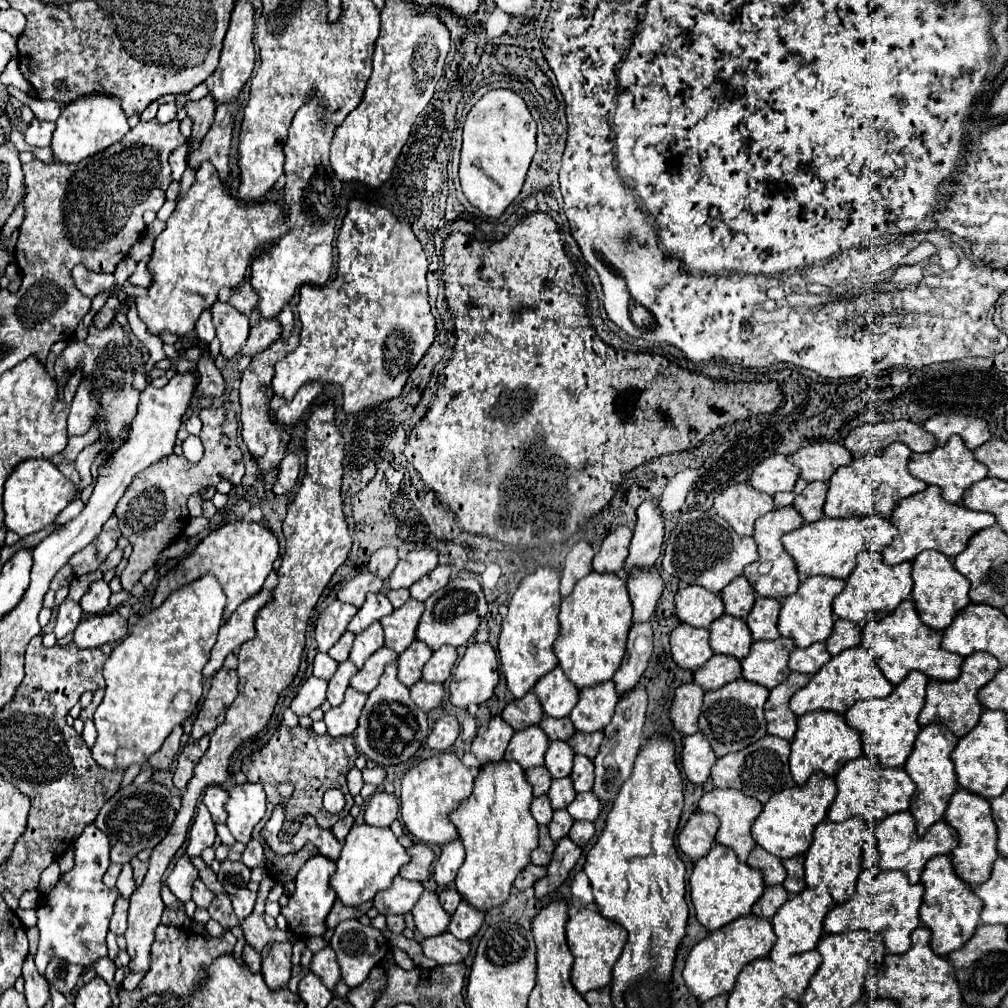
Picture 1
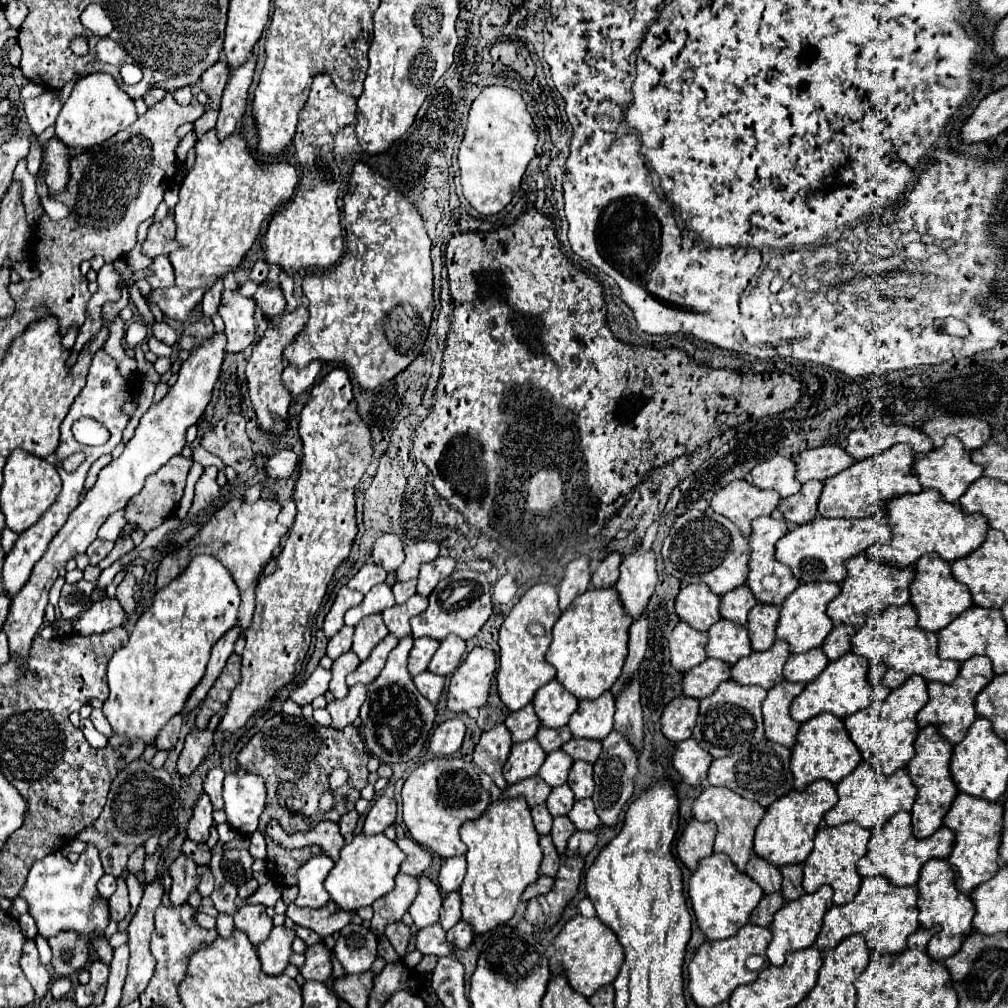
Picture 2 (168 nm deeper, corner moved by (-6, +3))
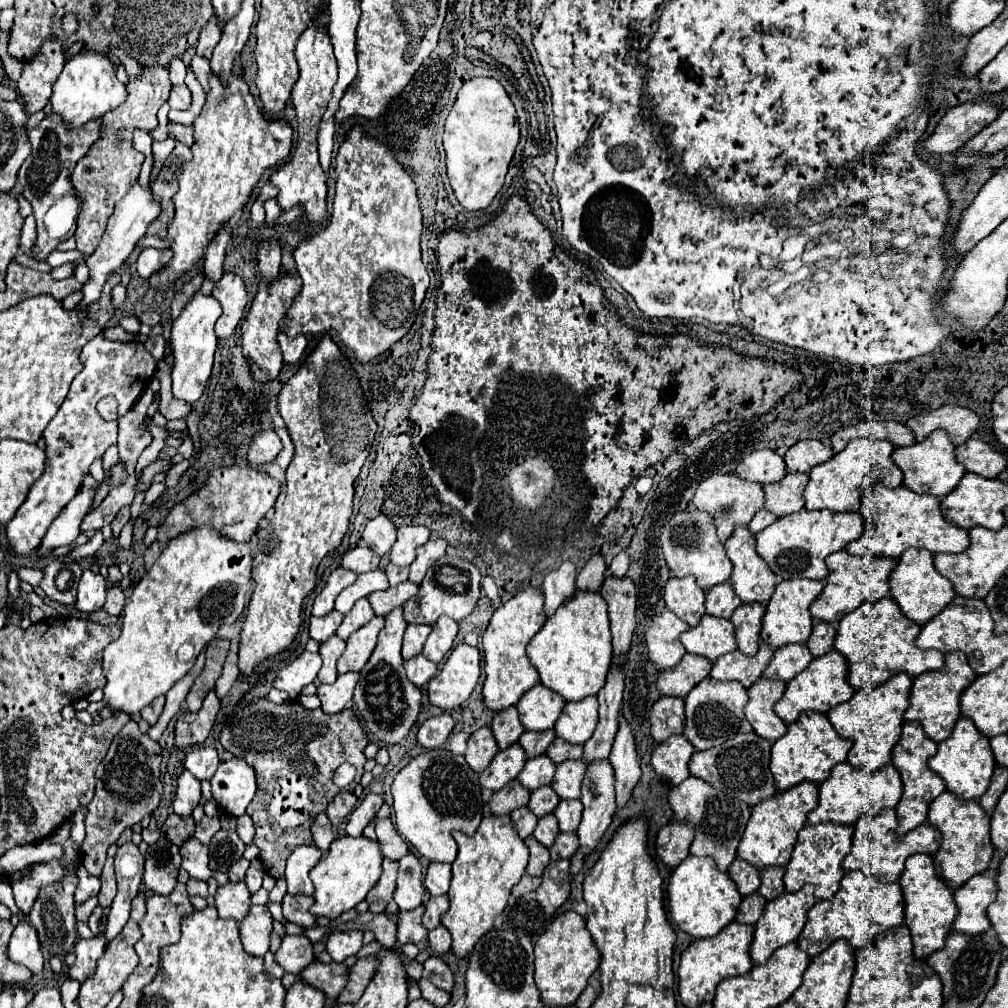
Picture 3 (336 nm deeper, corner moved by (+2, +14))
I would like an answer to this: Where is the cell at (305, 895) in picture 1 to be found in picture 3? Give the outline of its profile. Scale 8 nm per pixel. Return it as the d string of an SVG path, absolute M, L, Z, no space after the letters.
M299 846L287 858L285 880L287 894L313 894L313 882L309 880L309 870L321 860L321 850L317 846Z

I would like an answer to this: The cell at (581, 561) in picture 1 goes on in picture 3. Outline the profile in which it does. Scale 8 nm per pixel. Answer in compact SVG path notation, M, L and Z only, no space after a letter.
M563 562L557 570L545 576L541 592L545 596L543 610L547 616L553 616L555 610L575 594L575 576L577 570L571 562Z

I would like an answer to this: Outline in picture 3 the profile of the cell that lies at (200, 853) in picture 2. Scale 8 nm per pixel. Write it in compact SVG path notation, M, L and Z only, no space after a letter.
M169 814L163 828L161 828L163 836L169 838L169 842L181 846L189 836L193 836L195 832L195 820L191 816L177 816L177 814Z

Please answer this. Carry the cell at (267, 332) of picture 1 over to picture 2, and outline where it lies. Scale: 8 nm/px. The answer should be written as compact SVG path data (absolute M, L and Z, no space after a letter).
M269 279L263 281L257 289L257 293L253 295L253 299L267 319L273 319L273 317L279 317L281 313L285 313L285 299L283 299L279 283L275 283L275 281L269 281Z

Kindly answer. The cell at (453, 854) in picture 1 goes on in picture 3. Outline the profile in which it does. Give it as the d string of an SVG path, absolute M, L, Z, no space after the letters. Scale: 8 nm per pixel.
M429 864L423 880L429 896L447 894L449 882L451 882L451 864Z

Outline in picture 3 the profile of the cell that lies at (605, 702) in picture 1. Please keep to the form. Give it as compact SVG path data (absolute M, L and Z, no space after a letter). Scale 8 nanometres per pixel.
M589 696L581 702L567 702L563 714L555 722L555 734L569 744L585 744L597 726L597 698Z

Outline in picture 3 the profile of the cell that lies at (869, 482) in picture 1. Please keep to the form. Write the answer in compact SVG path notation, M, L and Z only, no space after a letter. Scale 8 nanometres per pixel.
M853 440L843 452L835 454L825 464L815 466L809 472L809 482L803 490L803 500L807 510L833 510L833 512L857 512L861 508L863 490L875 484L883 484L887 488L897 488L903 482L901 470L893 466L891 452L895 448L883 440Z

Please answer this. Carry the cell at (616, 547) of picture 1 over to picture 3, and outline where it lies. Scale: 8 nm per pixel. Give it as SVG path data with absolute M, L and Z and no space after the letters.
M593 556L587 566L577 574L577 590L583 592L599 592L603 580L605 580L605 560L603 556Z

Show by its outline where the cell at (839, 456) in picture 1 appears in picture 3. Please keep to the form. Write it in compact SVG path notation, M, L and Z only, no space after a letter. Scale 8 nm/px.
M801 440L785 452L785 464L789 472L809 472L813 466L827 462L833 450L819 440Z

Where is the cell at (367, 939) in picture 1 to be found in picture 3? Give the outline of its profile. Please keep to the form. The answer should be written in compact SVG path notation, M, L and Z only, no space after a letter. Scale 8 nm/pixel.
M351 930L351 932L333 932L327 942L327 952L335 962L343 962L345 958L357 954L363 946L363 932Z

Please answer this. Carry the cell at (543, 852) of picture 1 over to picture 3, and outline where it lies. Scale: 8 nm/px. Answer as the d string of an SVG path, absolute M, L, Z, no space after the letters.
M529 836L525 840L525 844L529 848L529 864L527 864L525 874L529 874L529 876L541 876L545 866L549 864L549 850L545 846L541 846L533 836Z

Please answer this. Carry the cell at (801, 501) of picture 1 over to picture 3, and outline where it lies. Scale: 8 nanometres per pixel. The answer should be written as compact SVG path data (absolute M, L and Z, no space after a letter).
M787 474L783 480L765 484L765 508L775 516L787 516L803 508L803 488L807 486L807 474Z

